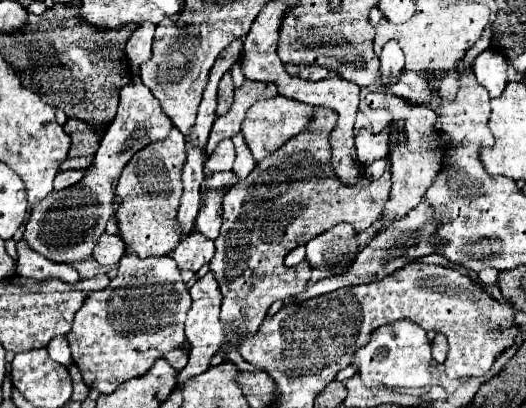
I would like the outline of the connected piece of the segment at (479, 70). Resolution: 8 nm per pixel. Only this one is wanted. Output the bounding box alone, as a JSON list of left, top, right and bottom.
[473,49,508,97]

